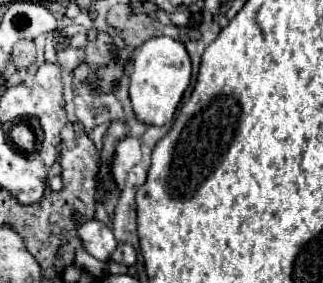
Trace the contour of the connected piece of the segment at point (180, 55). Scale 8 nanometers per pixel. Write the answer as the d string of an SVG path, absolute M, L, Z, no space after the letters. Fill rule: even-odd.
M152 37L136 49L130 73L130 101L138 121L148 125L166 125L174 119L176 107L190 85L192 63L182 41L172 37Z

